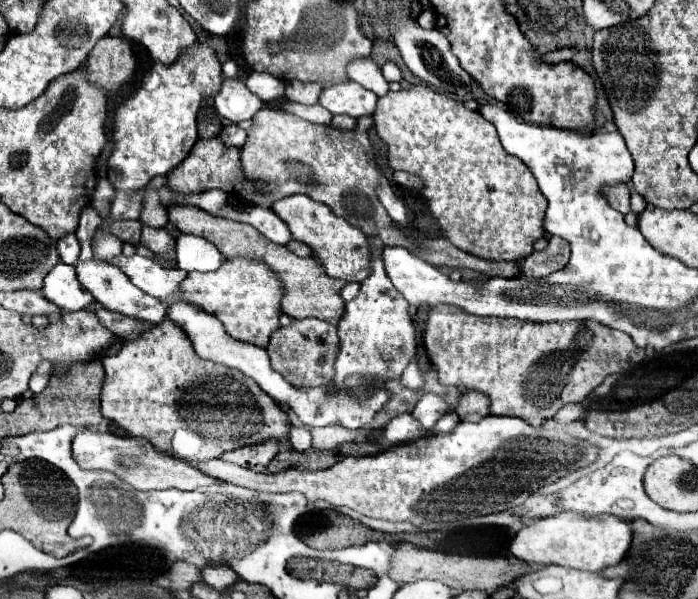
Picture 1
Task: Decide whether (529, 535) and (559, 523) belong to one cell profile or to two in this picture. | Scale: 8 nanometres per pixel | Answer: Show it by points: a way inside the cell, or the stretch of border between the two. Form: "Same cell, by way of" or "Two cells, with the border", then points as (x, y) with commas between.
Same cell, by way of (544, 535)

